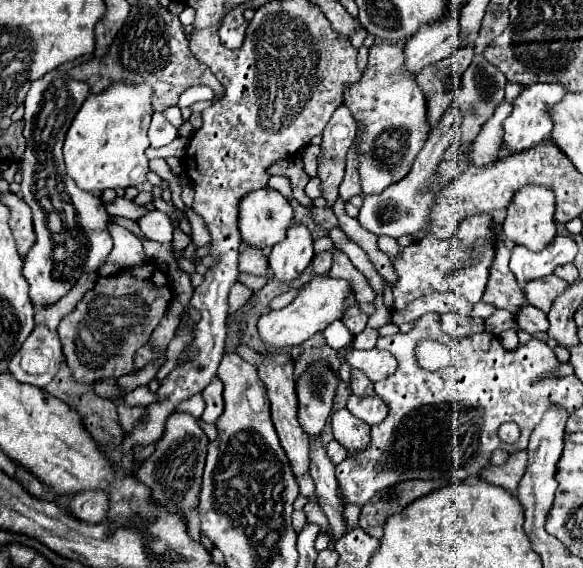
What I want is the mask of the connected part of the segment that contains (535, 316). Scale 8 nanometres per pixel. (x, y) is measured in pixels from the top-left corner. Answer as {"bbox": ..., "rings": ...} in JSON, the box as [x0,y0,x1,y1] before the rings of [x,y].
{"bbox":[516,304,548,334],"rings":[[[524,304],[520,308],[520,312],[516,314],[516,322],[518,322],[518,328],[524,330],[524,332],[528,332],[528,334],[546,332],[548,330],[548,318],[546,318],[546,314],[540,312],[532,304]]]}

